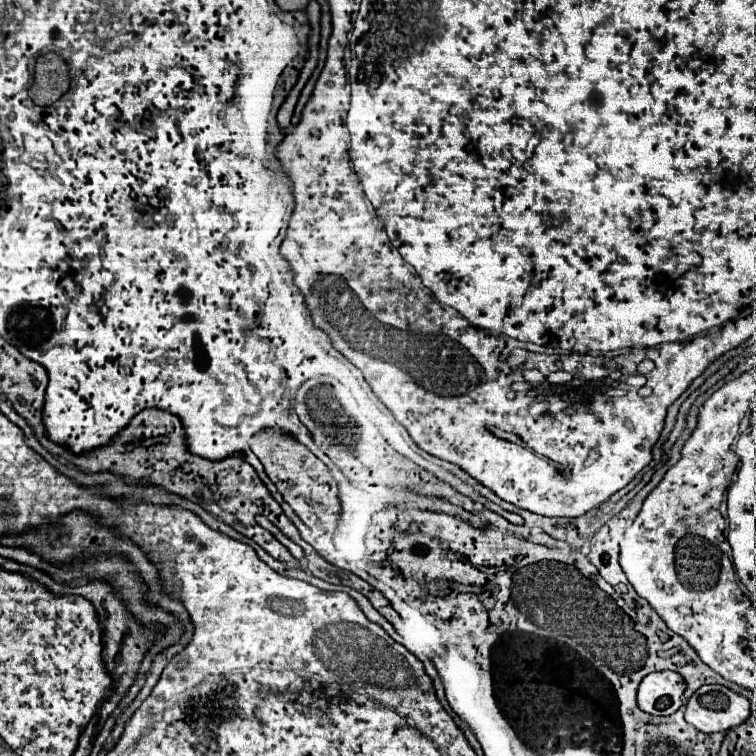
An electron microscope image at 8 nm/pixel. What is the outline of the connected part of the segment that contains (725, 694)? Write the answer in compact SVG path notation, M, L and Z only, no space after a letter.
M719 684L701 686L687 702L685 720L697 730L713 734L727 732L751 716L751 702Z

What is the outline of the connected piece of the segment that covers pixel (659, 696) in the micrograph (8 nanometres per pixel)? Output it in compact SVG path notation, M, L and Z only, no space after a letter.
M671 670L653 672L643 678L637 692L637 704L647 714L669 716L675 710L679 710L683 692L685 680L681 674Z

